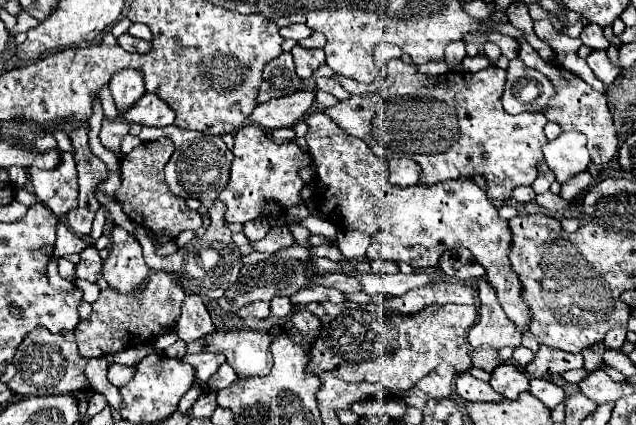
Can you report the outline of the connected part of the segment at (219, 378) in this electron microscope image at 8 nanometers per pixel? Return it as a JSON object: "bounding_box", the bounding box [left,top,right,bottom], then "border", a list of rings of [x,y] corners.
{"bounding_box":[208,363,237,391],"border":[[[224,363],[218,371],[208,380],[208,387],[212,390],[217,391],[230,386],[236,381],[237,375],[234,369],[229,364]]]}

